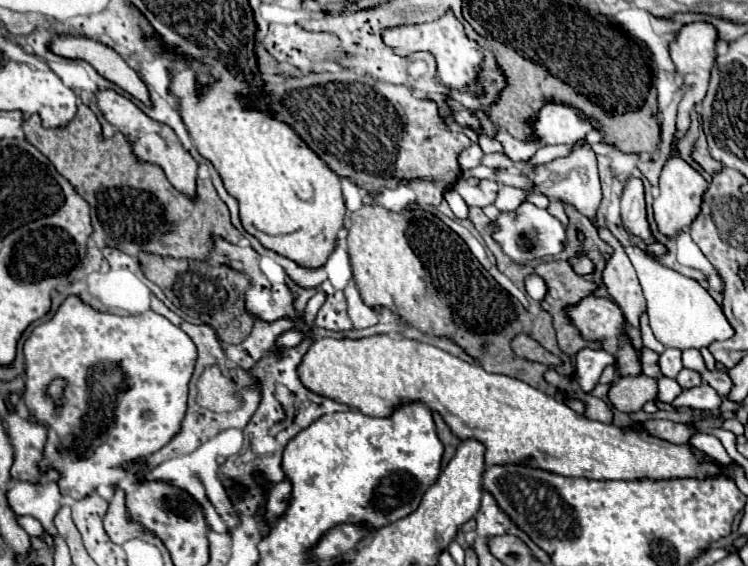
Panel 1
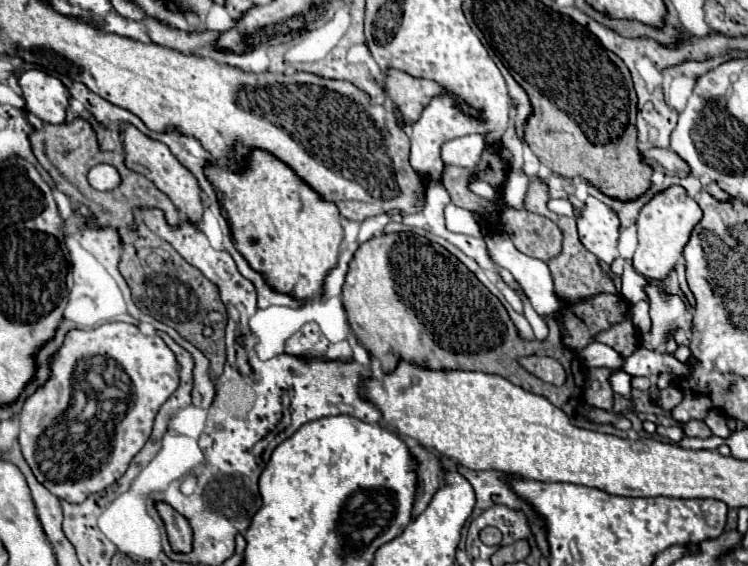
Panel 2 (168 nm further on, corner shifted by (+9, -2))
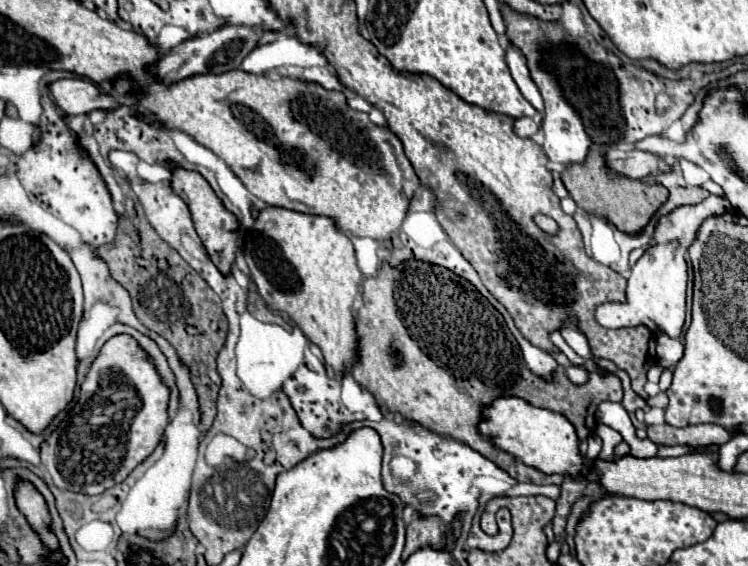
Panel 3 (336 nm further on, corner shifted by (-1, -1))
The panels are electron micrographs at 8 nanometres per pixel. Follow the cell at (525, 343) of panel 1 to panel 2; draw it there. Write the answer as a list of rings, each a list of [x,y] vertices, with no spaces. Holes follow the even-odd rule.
[[[524,357],[524,359],[520,359],[520,365],[546,383],[562,385],[566,381],[566,373],[564,373],[562,365],[552,357]]]

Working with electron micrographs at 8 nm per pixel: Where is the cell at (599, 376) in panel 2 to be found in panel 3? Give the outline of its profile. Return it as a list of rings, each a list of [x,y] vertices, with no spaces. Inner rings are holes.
[[[600,424],[598,430],[596,430],[596,434],[598,434],[598,436],[602,438],[602,442],[604,442],[604,446],[602,446],[602,458],[612,458],[612,454],[614,454],[614,446],[622,442],[620,432],[612,430],[610,426]]]

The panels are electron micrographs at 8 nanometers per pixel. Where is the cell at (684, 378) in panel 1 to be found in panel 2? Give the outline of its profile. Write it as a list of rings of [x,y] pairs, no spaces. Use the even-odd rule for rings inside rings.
[[[678,387],[662,389],[662,391],[658,393],[658,397],[656,397],[656,399],[652,399],[652,403],[654,403],[654,405],[658,405],[660,409],[664,409],[664,411],[674,409],[680,401],[682,401],[682,393],[680,393],[680,389],[678,389]]]

